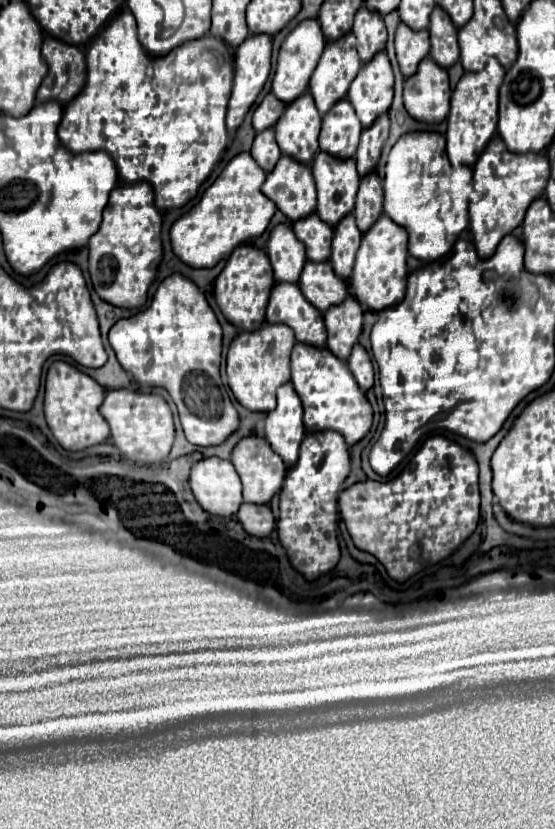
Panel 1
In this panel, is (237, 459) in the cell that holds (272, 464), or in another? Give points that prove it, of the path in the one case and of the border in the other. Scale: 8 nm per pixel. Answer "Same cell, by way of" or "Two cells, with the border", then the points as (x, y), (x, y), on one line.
Same cell, by way of (268, 469)

